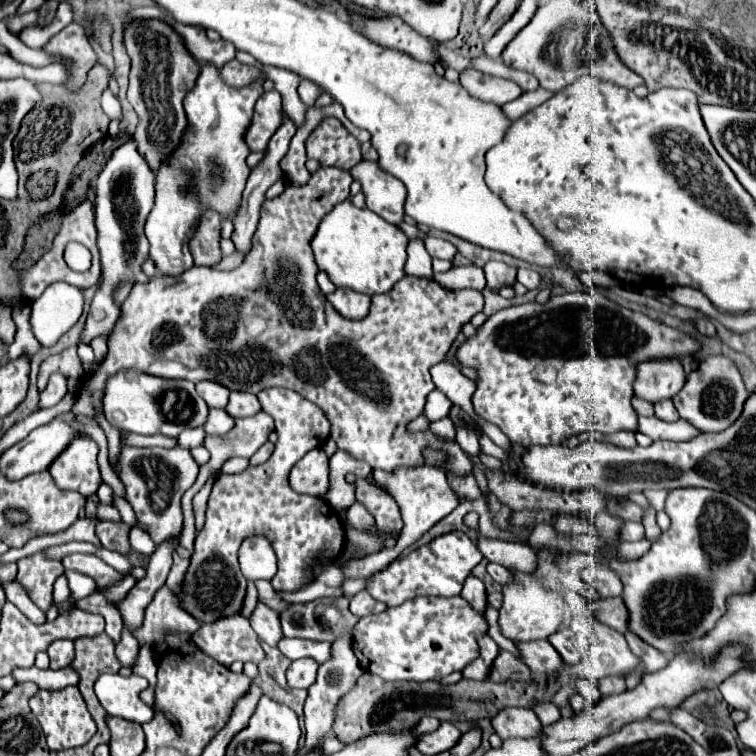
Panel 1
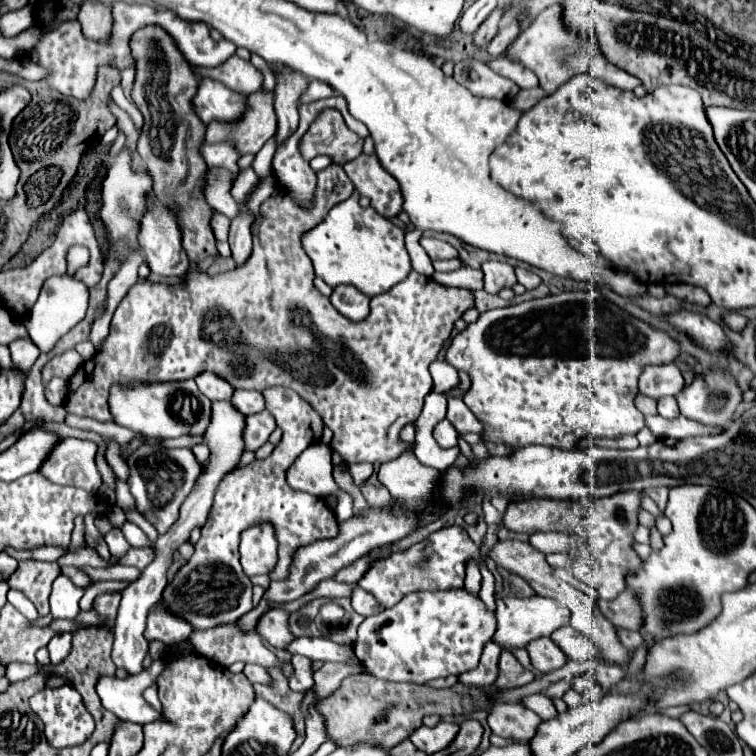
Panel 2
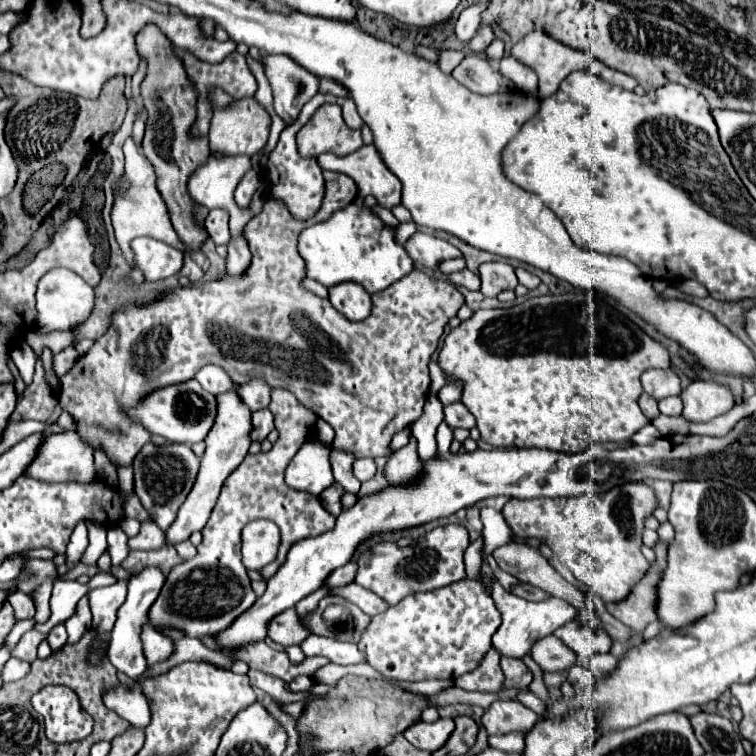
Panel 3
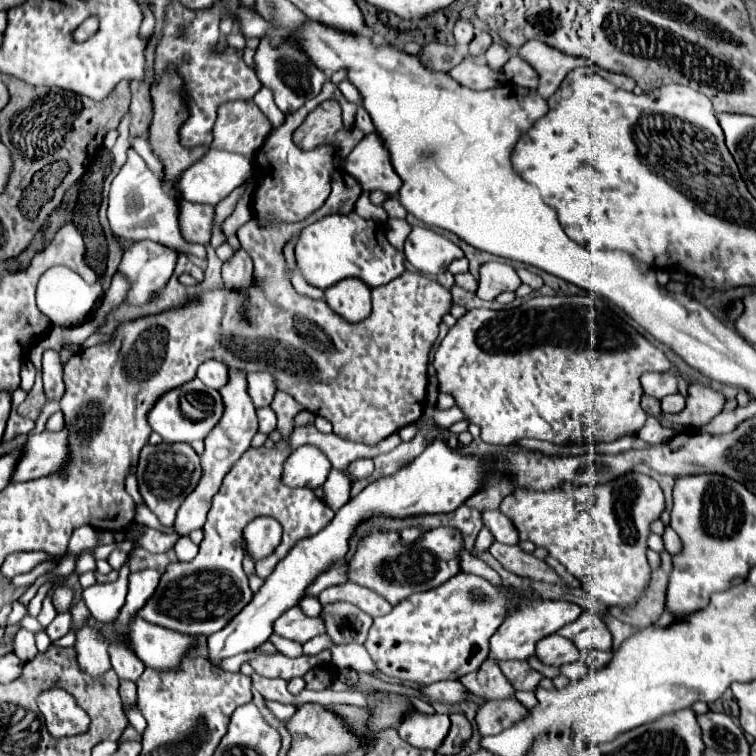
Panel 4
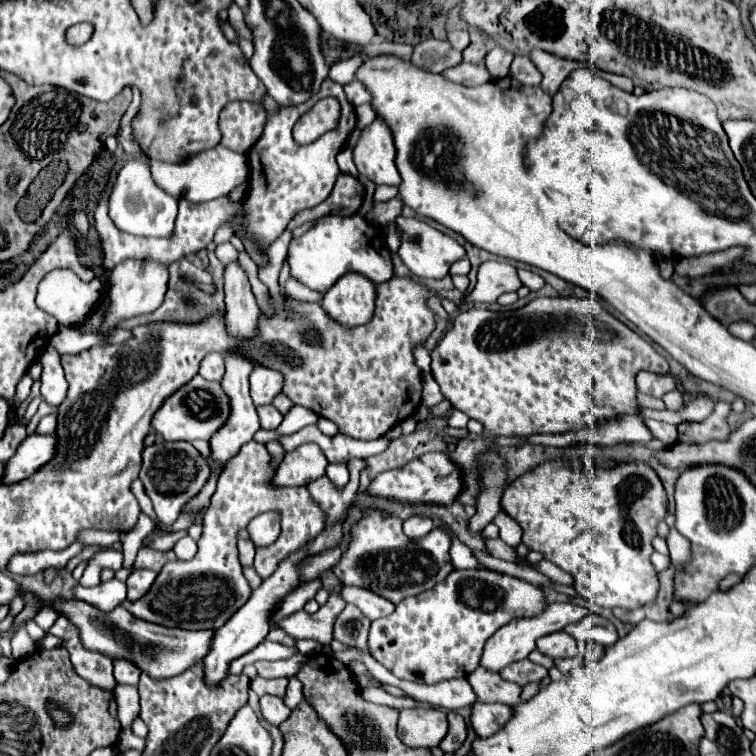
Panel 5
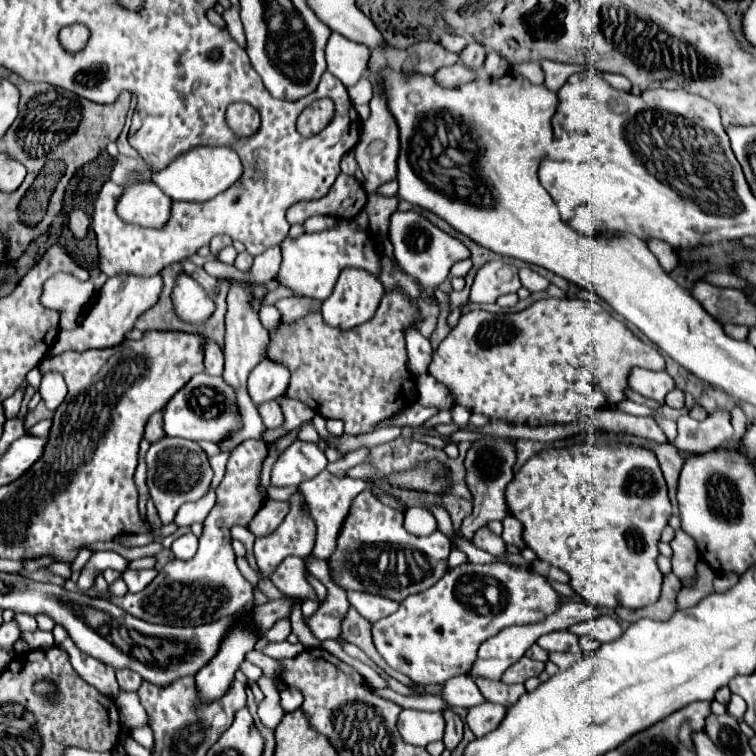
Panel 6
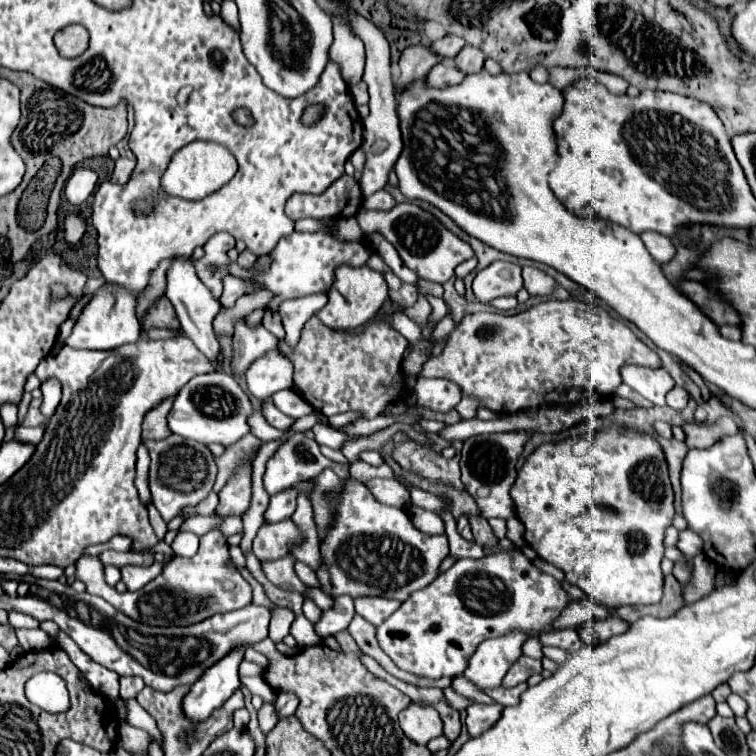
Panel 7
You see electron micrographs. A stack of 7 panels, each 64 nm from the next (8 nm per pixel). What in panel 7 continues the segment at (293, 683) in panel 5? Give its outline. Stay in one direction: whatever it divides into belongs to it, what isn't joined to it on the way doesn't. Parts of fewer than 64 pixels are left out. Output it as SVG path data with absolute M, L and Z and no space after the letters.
M282 692L282 694L278 694L278 700L276 700L274 708L276 708L278 718L292 716L296 712L296 708L298 708L298 698L294 694L290 694L290 692Z

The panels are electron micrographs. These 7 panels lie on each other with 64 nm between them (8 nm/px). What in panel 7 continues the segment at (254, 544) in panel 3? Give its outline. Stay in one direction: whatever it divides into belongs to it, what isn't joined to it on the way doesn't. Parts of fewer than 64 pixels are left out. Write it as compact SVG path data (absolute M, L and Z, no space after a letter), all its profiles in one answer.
M304 480L302 484L294 484L294 488L288 488L276 496L270 498L270 506L264 514L266 522L280 522L280 520L286 520L292 516L292 512L296 510L296 500L298 500L298 494L304 492L306 496L312 494L316 482L314 480Z

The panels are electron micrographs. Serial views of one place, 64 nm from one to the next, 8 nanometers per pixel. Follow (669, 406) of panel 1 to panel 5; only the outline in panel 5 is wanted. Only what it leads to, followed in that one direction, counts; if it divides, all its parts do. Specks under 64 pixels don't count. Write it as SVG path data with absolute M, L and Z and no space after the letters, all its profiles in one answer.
M674 390L674 392L666 394L662 400L664 400L664 404L666 404L668 410L680 410L680 408L684 406L684 402L682 402L682 392L680 392L680 390Z

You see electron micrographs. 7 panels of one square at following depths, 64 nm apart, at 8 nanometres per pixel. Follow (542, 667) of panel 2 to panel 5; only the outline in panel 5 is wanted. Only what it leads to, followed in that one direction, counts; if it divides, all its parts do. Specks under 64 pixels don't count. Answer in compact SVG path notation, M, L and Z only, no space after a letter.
M564 630L560 632L554 632L550 636L542 636L538 642L536 642L536 648L550 656L550 658L564 658L564 656L576 656L578 654L578 646L576 646L576 640L566 634Z

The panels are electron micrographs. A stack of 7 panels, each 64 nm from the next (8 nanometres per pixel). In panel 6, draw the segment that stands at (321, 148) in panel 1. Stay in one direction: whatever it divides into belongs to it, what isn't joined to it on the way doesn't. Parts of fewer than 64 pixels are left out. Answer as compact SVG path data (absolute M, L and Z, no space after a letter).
M328 98L316 100L308 108L304 108L302 114L298 116L298 130L300 130L300 134L310 136L310 134L320 132L326 126L326 122L330 122L332 114L334 114L332 100L328 100Z

